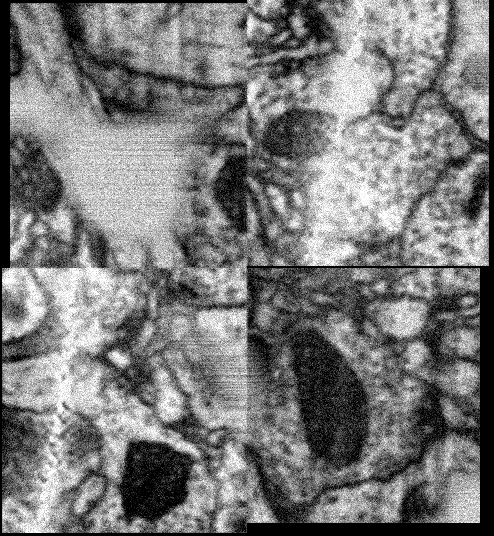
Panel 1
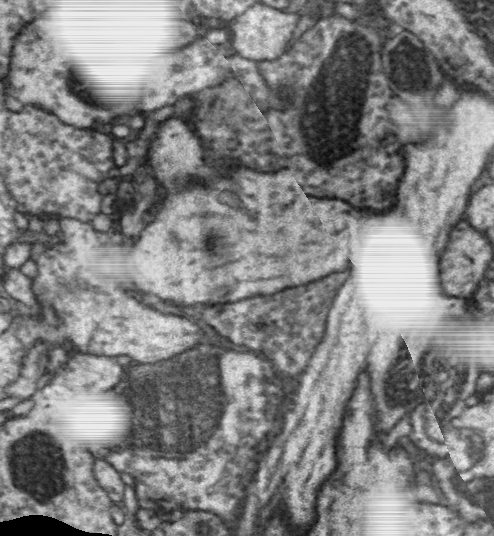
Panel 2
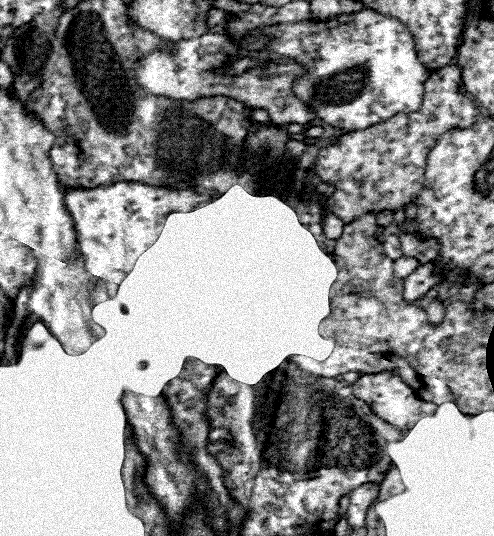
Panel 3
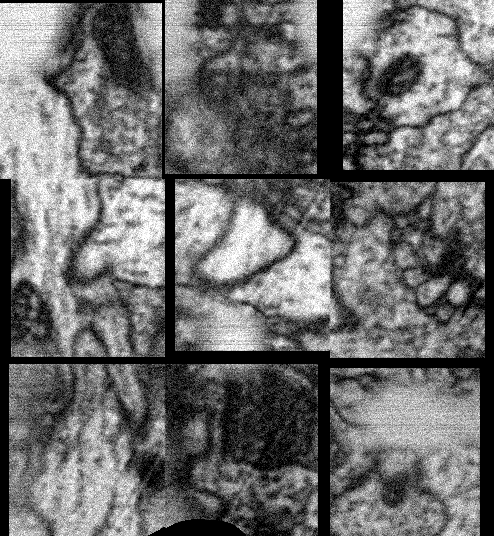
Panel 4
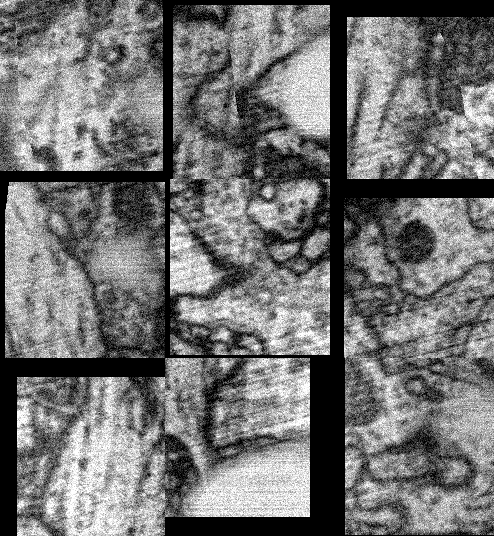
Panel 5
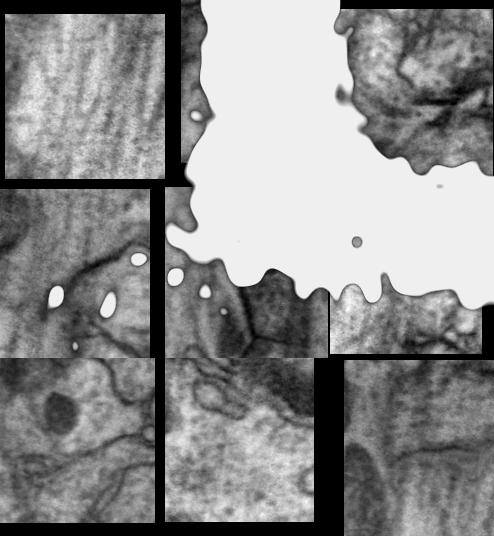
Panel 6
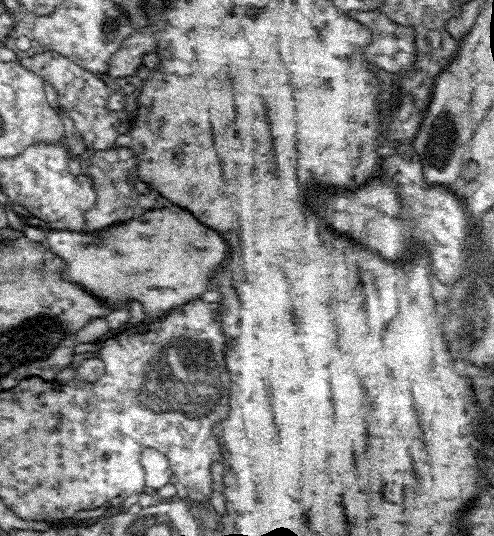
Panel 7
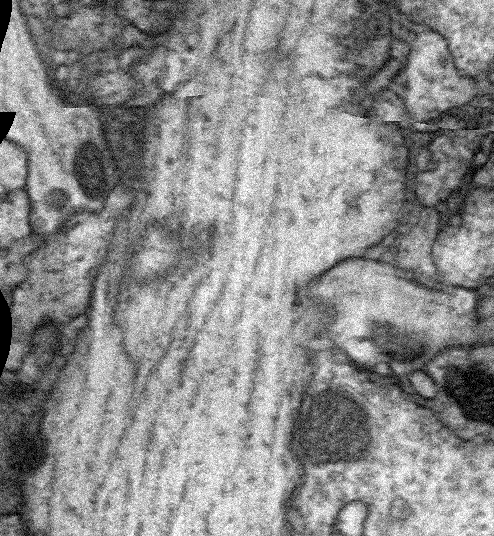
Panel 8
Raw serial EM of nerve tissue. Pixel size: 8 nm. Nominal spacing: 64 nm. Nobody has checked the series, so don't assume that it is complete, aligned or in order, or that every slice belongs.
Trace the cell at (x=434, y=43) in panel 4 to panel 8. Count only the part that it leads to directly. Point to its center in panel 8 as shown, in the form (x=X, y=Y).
(x=428, y=84)

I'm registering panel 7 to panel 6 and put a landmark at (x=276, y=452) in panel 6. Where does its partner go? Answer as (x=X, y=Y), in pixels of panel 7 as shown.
(x=15, y=421)

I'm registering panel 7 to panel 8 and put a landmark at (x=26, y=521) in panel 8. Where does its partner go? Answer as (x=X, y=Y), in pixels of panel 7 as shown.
(x=481, y=493)

